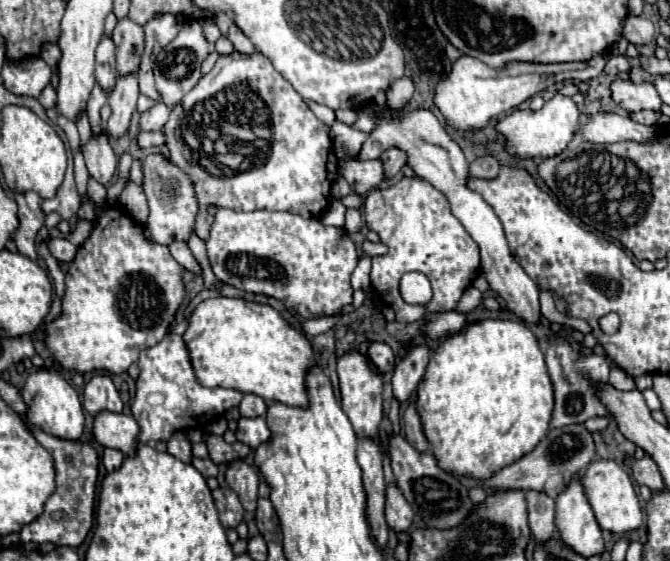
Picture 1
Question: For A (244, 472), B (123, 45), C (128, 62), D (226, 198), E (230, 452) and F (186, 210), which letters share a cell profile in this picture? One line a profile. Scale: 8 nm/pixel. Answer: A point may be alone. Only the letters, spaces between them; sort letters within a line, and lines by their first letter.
A
B C
D
E
F

